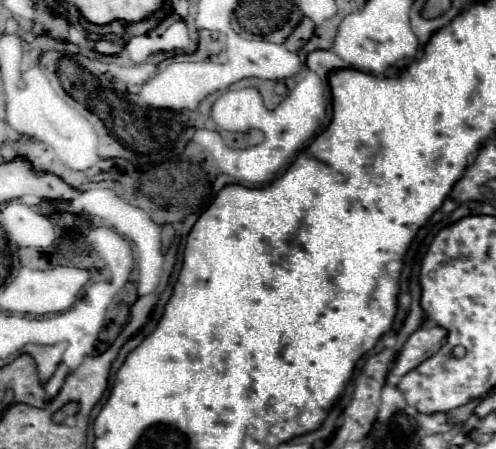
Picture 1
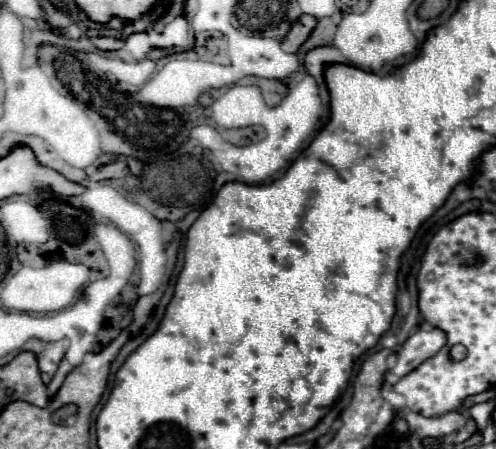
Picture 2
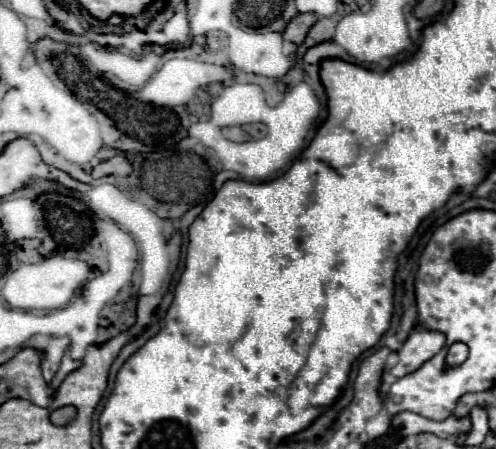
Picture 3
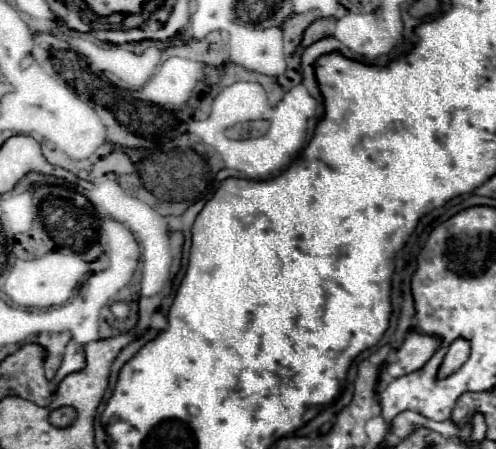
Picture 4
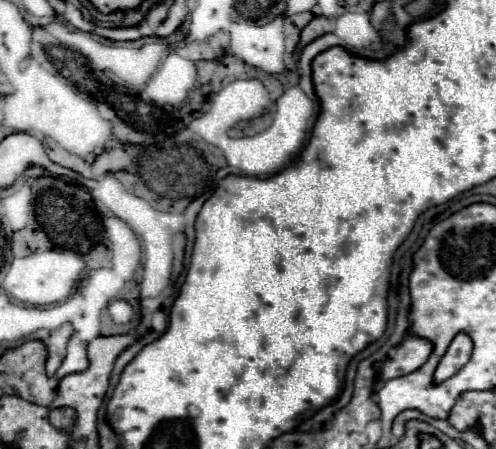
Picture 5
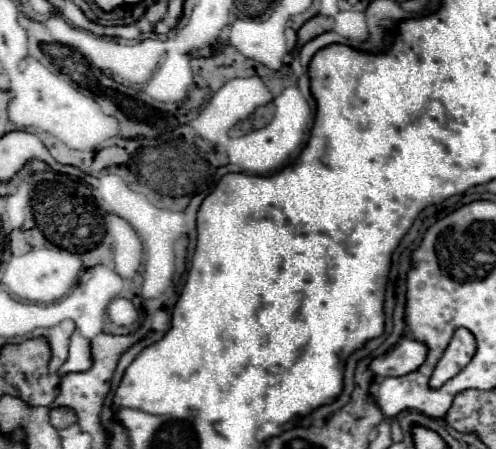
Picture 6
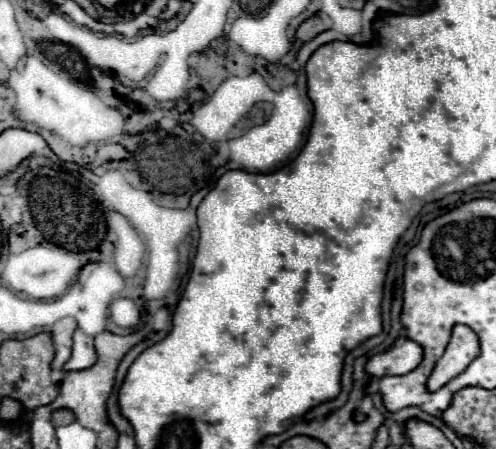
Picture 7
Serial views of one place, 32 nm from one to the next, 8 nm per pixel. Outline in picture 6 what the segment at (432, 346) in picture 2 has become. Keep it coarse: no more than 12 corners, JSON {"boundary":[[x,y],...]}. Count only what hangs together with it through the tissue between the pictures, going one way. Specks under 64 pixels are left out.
{"boundary":[[404,336],[368,368],[378,378],[404,376],[424,362],[426,346]]}

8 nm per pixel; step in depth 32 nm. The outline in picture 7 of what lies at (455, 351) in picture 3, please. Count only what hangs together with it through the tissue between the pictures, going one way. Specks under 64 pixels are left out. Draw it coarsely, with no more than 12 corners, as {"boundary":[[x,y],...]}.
{"boundary":[[466,324],[452,328],[444,356],[428,378],[436,392],[462,374],[478,354],[480,340]]}

